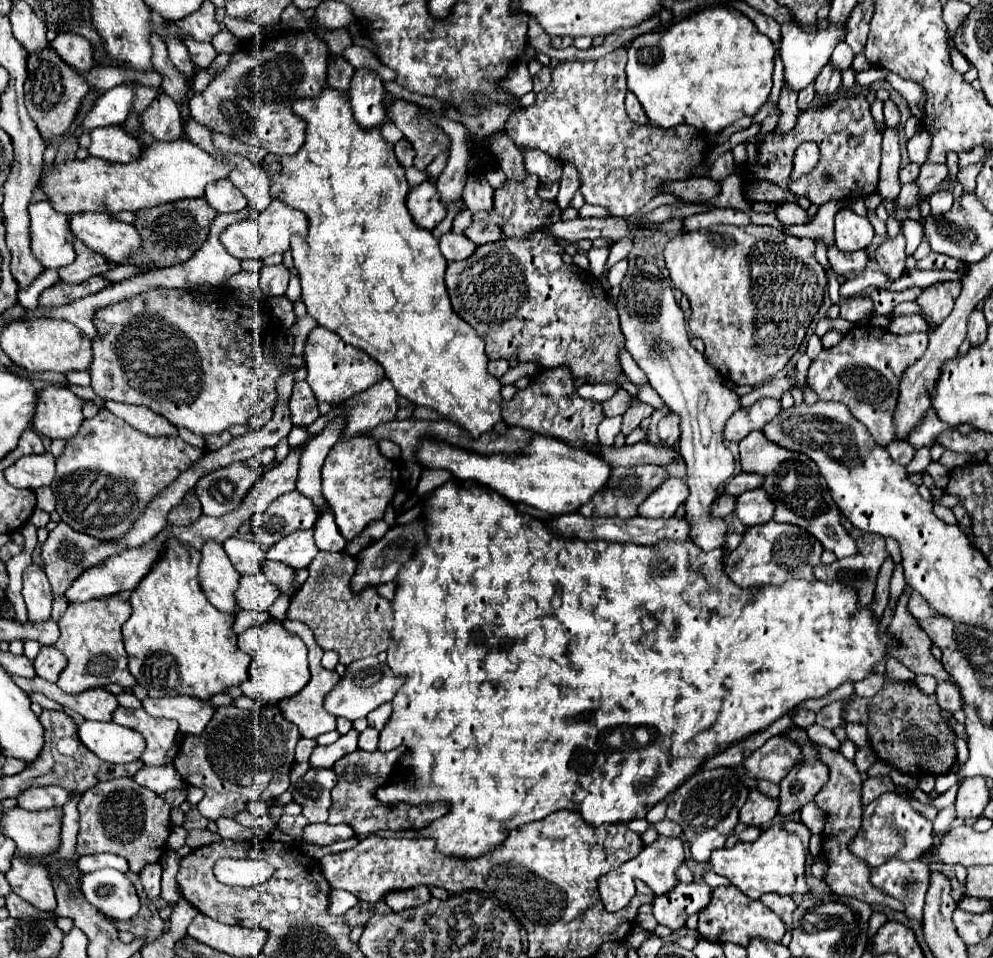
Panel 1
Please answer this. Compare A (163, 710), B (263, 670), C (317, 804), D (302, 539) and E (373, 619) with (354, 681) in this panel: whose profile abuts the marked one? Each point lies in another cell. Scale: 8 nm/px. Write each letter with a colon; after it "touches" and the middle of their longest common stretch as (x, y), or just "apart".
A: apart
B: apart
C: apart
D: apart
E: touches (361, 658)

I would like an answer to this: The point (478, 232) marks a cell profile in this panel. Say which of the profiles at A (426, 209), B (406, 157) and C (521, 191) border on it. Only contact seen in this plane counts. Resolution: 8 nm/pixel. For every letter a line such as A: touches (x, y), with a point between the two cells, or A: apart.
A: apart
B: apart
C: touches (491, 223)

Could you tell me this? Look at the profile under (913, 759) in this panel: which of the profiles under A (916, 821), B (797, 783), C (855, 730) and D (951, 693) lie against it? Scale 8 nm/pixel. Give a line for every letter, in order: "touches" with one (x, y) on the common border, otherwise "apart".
A: apart
B: apart
C: touches (865, 728)
D: touches (937, 701)

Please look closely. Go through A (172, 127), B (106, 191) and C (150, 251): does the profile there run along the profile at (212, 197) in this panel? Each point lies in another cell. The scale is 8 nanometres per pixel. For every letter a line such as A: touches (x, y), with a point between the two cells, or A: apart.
A: apart
B: touches (212, 182)
C: touches (211, 206)

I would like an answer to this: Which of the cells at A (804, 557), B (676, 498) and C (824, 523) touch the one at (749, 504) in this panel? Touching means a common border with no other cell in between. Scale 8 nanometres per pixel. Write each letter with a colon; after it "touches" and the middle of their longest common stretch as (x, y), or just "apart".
A: touches (759, 523)
B: apart
C: touches (771, 500)

